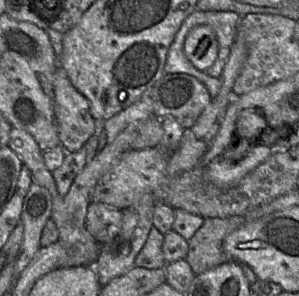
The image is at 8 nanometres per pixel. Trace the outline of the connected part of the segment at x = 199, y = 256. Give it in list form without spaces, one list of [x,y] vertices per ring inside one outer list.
[[[243,216],[204,219],[202,226],[188,240],[188,252],[185,257],[195,275],[230,260],[223,251],[223,241],[244,223]]]

